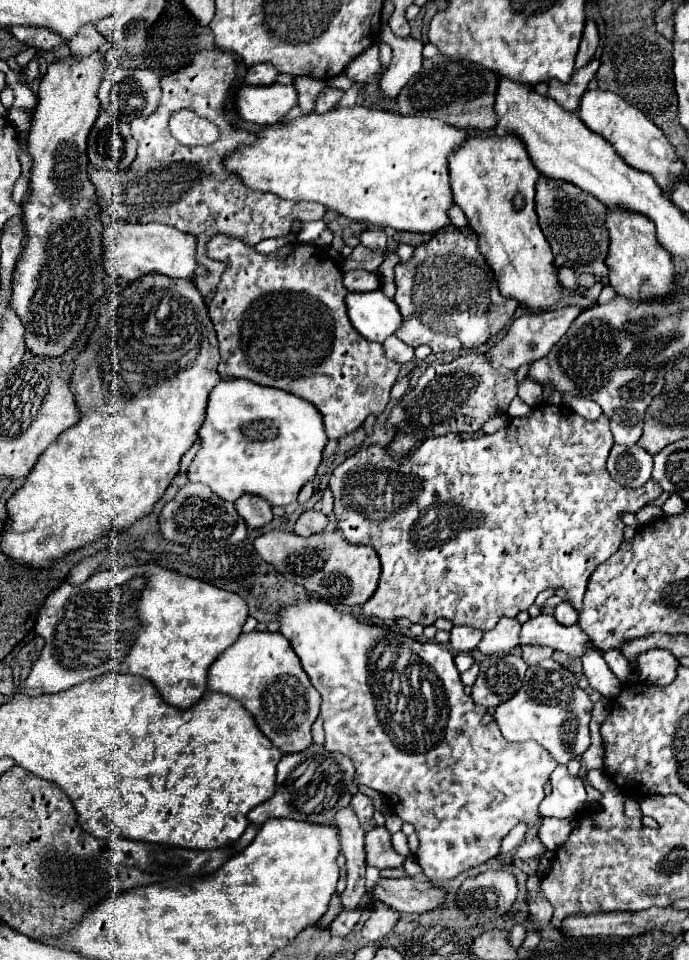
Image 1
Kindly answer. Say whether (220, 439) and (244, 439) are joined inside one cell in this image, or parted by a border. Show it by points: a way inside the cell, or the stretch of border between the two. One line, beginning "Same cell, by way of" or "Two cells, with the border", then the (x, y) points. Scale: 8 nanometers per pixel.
Same cell, by way of (216, 442), (213, 451), (241, 445)

